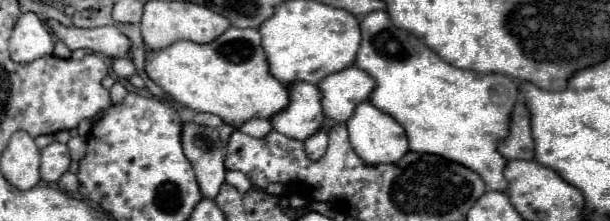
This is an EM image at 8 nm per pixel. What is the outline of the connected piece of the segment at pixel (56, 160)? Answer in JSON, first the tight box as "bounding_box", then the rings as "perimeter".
{"bounding_box":[41,142,71,182],"perimeter":[[[53,142],[41,150],[41,178],[43,182],[57,182],[69,170],[71,158],[65,144]]]}

